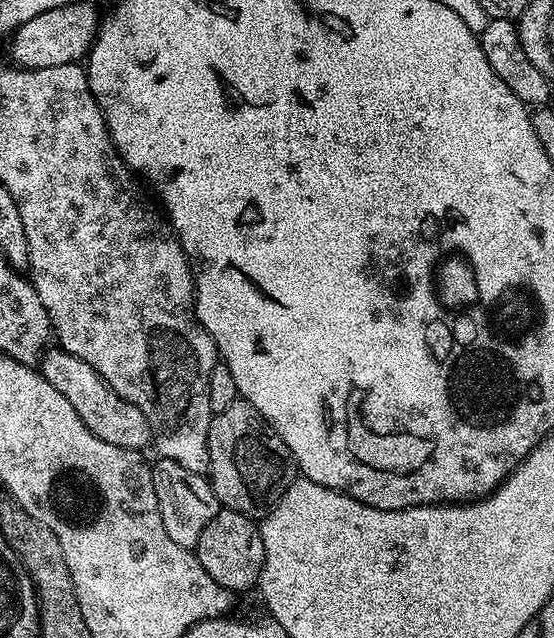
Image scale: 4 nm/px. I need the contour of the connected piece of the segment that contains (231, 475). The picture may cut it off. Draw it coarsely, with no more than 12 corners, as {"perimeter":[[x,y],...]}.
{"perimeter":[[251,402],[211,417],[219,503],[265,518],[296,481]]}

